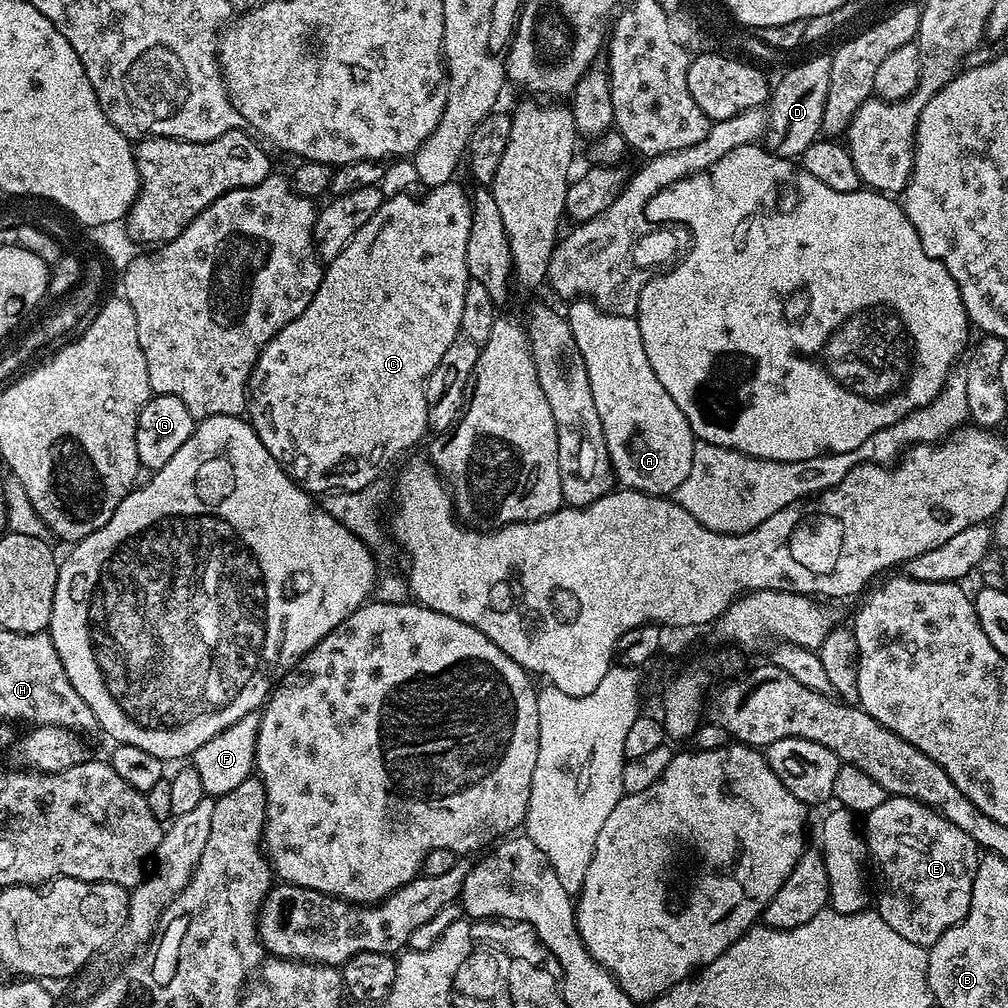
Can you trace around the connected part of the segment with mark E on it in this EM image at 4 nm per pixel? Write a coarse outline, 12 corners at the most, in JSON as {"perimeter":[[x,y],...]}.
{"perimeter":[[888,796],[862,835],[886,926],[930,946],[966,918],[981,849]]}

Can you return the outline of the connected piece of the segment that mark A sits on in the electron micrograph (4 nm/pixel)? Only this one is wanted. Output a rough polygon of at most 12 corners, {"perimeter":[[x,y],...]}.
{"perimeter":[[573,299],[566,319],[615,483],[671,497],[690,474],[686,414],[639,319]]}

